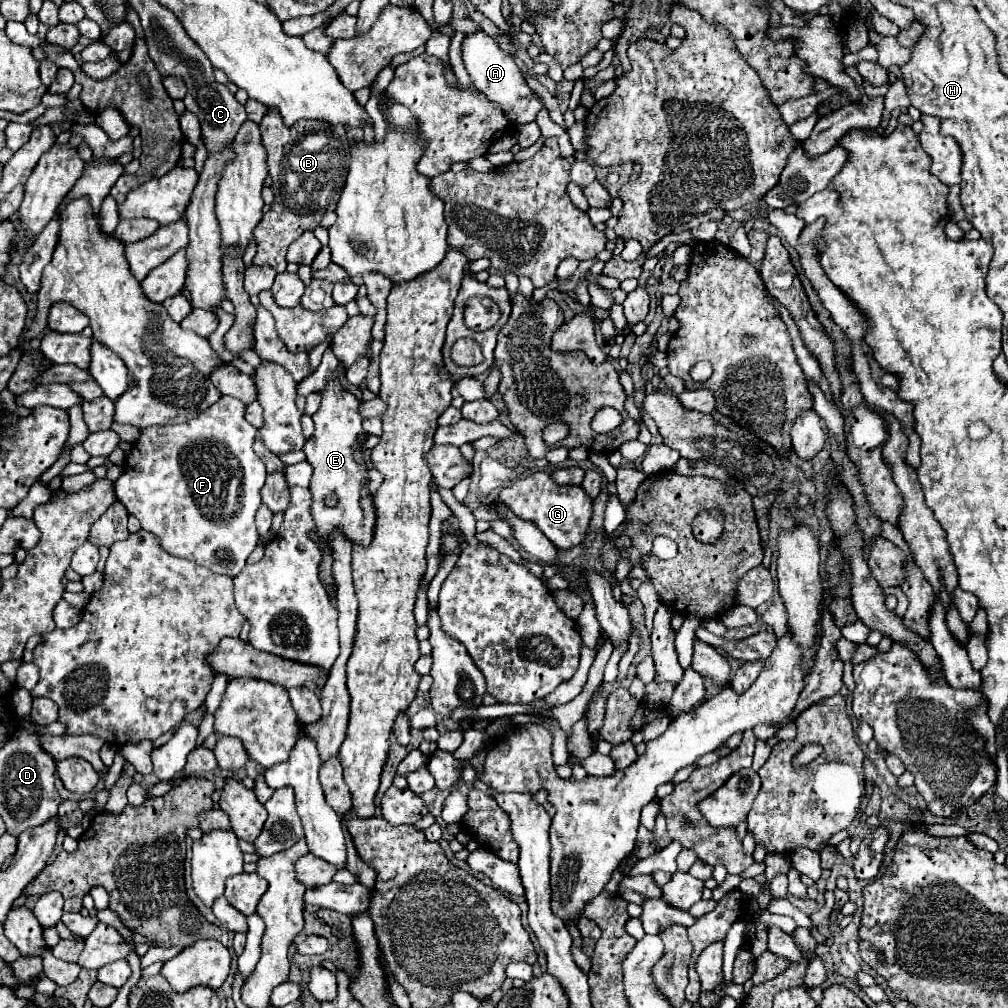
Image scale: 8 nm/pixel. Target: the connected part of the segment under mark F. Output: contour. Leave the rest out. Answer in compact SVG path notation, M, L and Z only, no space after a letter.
M222 396L216 404L212 404L208 410L200 412L200 416L188 420L188 422L182 422L182 424L168 424L168 426L148 426L148 428L142 428L140 430L140 438L138 442L134 444L132 452L128 454L126 462L124 462L124 474L114 482L114 490L116 490L116 496L118 500L126 506L128 514L136 516L142 524L144 530L156 534L160 538L160 544L166 552L170 552L172 556L178 556L178 558L186 558L186 560L194 560L196 564L200 566L206 566L210 568L212 572L216 574L226 574L230 578L238 576L242 572L242 568L246 566L246 560L248 556L252 554L252 550L256 548L260 536L256 532L256 524L254 524L254 516L260 508L260 488L264 486L264 480L266 480L266 468L264 464L258 460L258 456L254 454L252 450L252 442L254 442L254 436L256 436L256 428L252 424L246 422L244 418L244 404L232 396Z

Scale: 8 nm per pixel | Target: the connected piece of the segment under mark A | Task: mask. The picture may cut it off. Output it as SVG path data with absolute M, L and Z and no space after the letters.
M476 32L476 34L466 36L466 40L464 40L464 66L466 66L472 82L476 84L476 88L480 92L484 92L484 96L488 96L488 100L496 102L498 108L504 110L504 116L508 116L508 120L514 126L522 126L522 124L536 120L536 114L542 108L542 102L526 86L522 72L516 66L514 58L508 56L506 52L502 52L488 34Z

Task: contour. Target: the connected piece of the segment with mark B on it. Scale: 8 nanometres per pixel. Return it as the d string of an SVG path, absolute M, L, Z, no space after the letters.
M268 112L260 122L262 142L268 150L268 168L272 176L274 202L256 226L254 238L258 242L258 254L254 262L272 266L276 272L286 270L286 250L306 230L320 226L324 210L336 208L342 186L348 174L350 142L342 124L324 124L318 120L302 120L300 124L286 126L278 112Z

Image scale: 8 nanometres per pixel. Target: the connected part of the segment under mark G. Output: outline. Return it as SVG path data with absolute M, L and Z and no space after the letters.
M536 472L528 476L526 480L516 482L510 488L502 488L498 498L498 504L504 504L514 512L514 516L520 516L520 520L528 520L540 528L540 532L558 548L568 550L578 546L584 540L586 528L592 518L592 500L586 496L584 488L580 486L558 486L546 472Z

